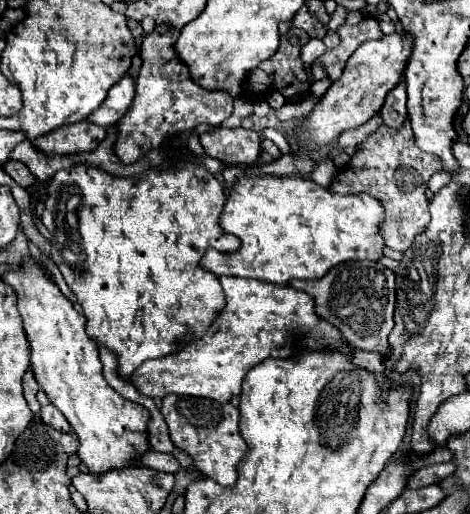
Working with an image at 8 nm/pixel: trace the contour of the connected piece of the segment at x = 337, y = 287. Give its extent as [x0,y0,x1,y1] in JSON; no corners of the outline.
[288,261,396,357]

